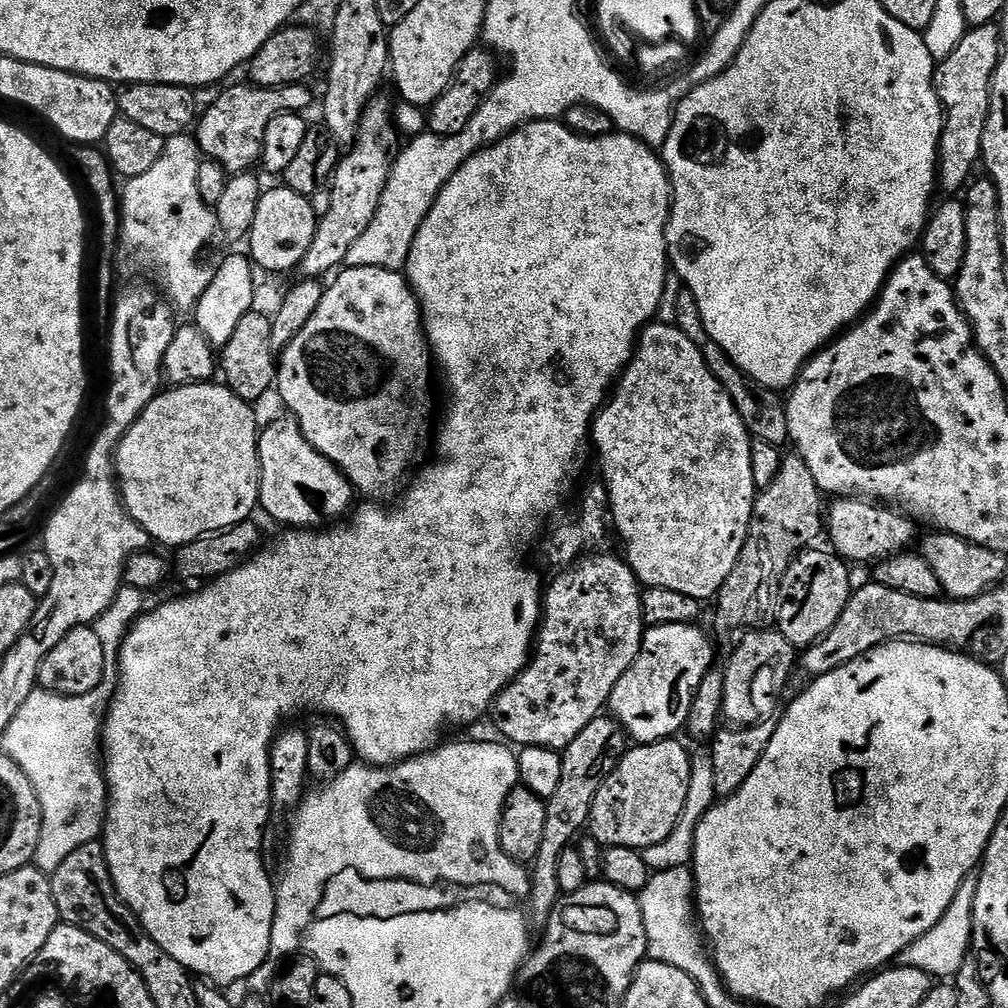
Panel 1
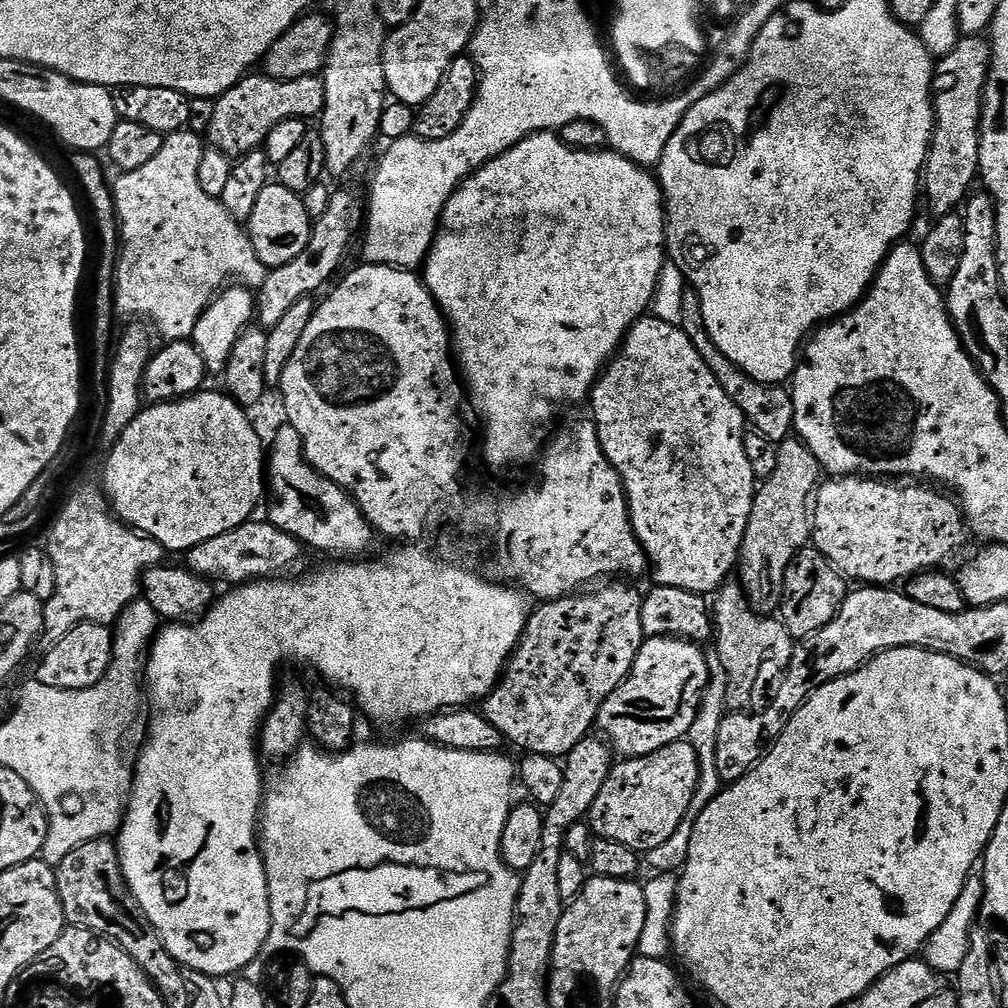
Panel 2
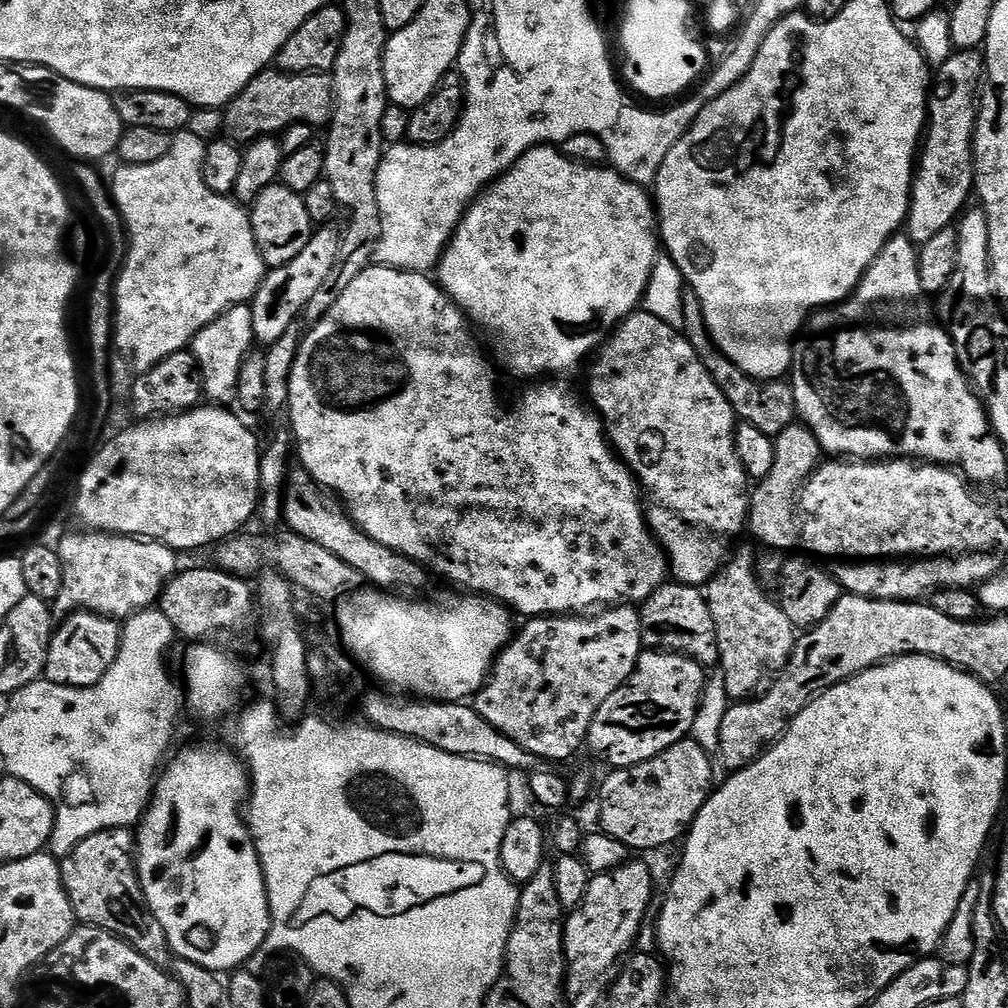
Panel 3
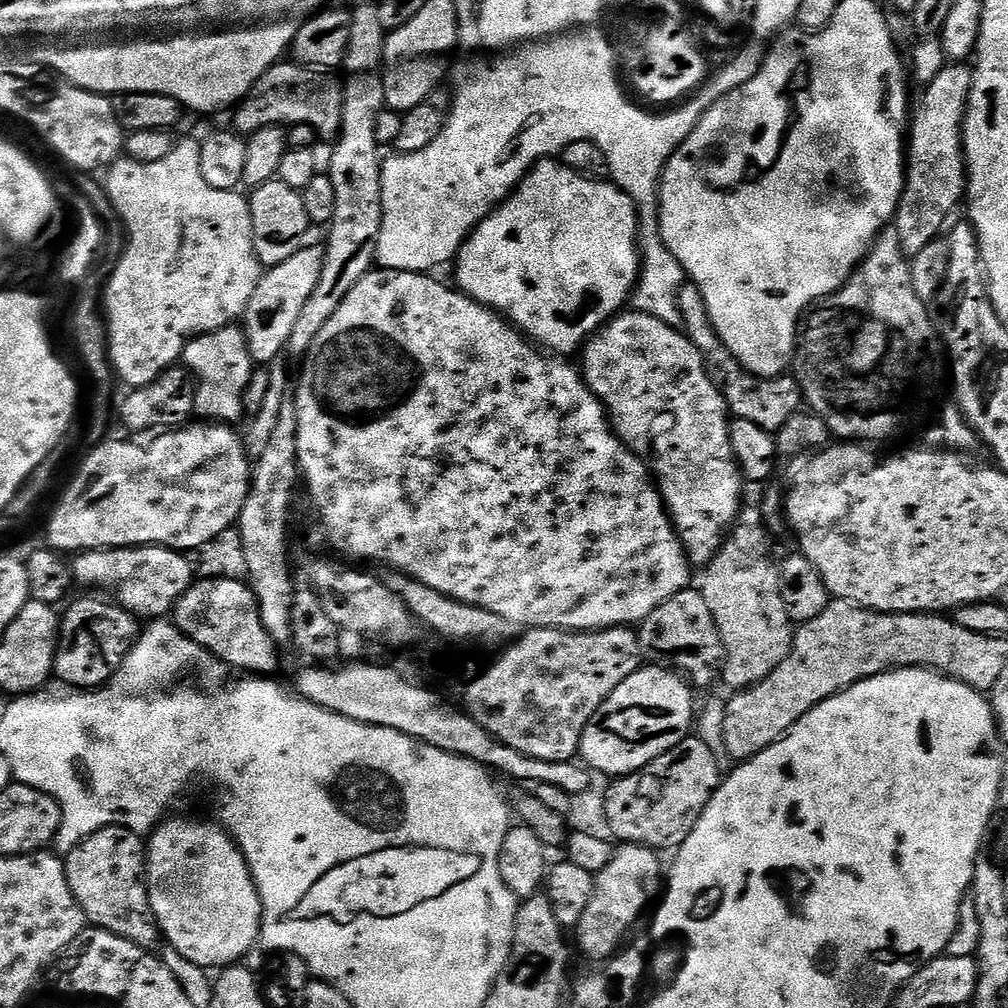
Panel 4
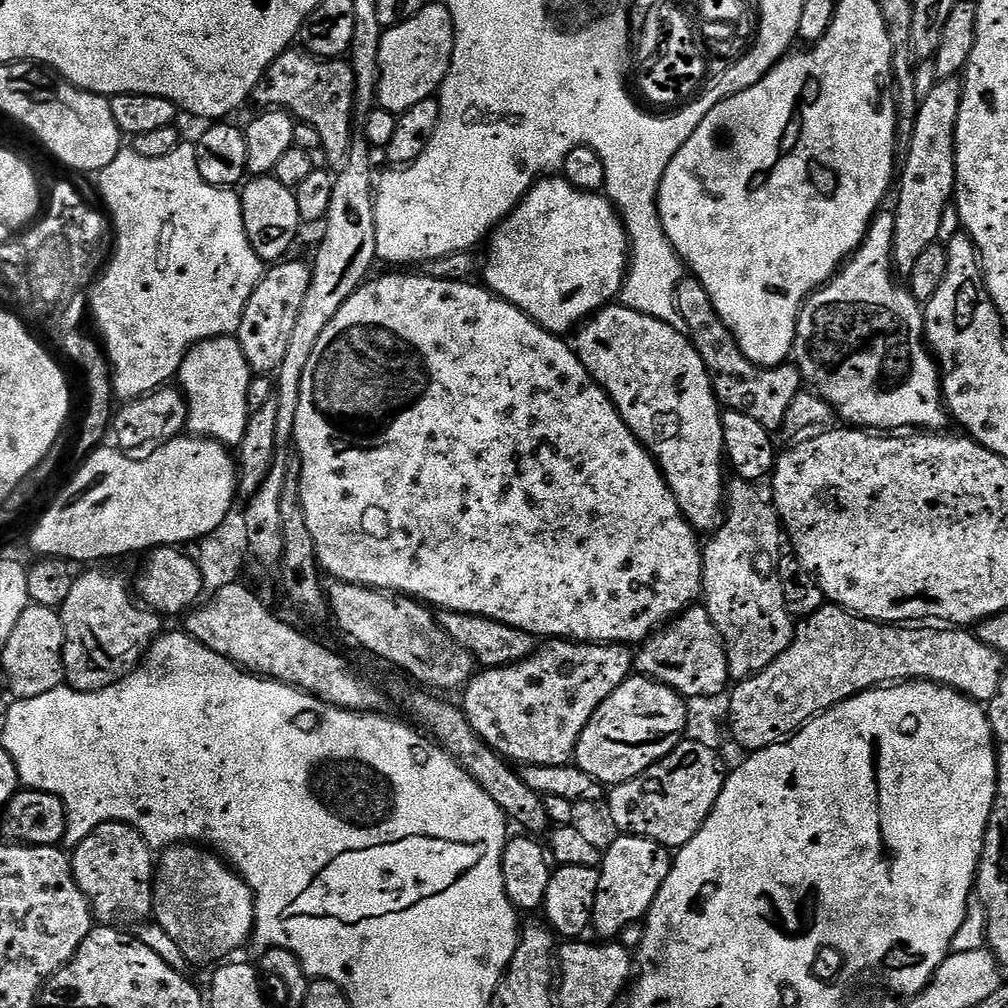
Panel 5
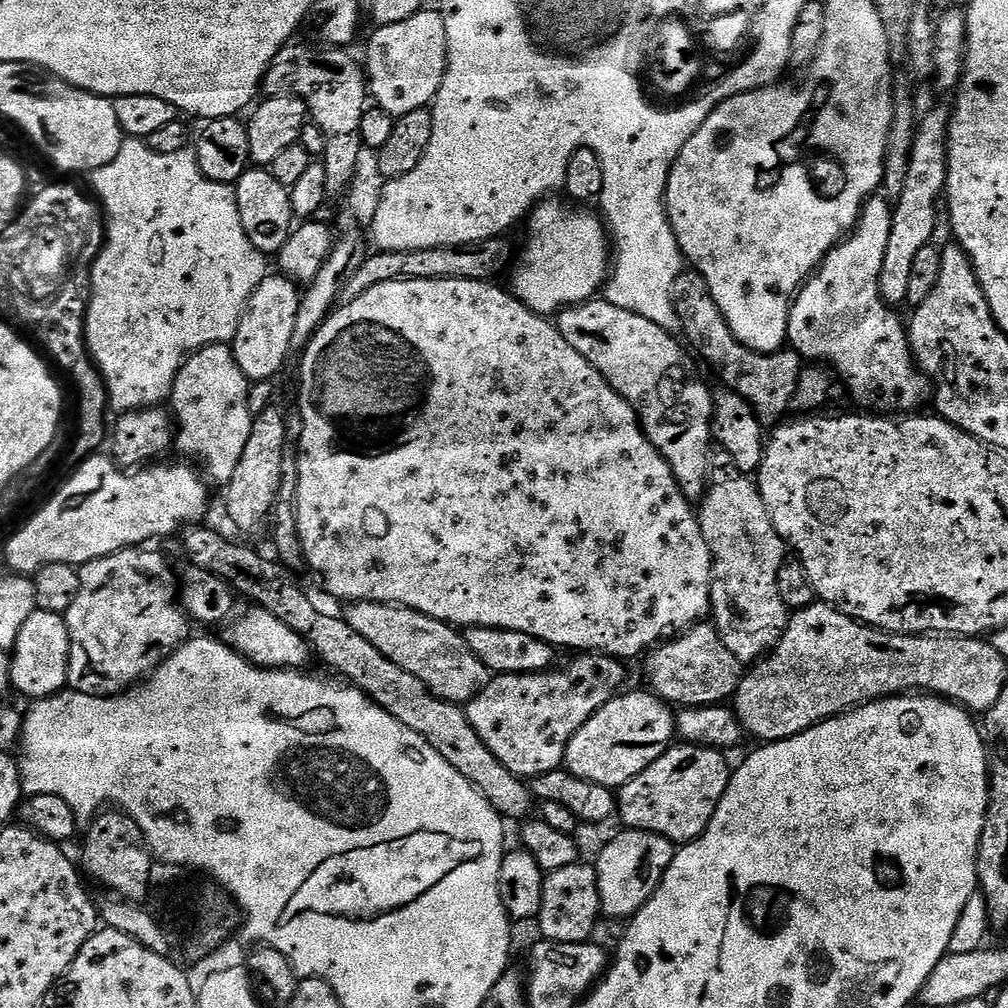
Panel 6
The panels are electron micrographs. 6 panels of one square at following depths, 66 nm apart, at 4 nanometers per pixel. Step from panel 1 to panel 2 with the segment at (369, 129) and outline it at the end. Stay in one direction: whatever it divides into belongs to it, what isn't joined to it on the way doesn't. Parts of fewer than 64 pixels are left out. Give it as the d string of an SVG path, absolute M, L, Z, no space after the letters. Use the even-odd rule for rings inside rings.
M352 192L331 193L329 209L326 214L317 219L312 225L310 242L294 262L286 266L278 266L271 269L265 275L264 284L258 290L258 324L265 330L271 330L282 322L286 310L297 304L299 300L311 297L336 271L352 244L352 239L357 239L362 225L366 220L366 204L363 199L359 200Z

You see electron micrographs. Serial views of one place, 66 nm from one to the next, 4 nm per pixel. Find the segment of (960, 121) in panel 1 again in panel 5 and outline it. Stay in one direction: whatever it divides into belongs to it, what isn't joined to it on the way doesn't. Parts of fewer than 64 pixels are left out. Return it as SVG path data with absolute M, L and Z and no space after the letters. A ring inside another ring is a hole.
M937 79L934 88L928 90L916 109L914 134L910 138L910 150L898 172L900 193L894 205L896 225L892 266L897 277L909 276L926 246L941 239L944 211L947 208L949 211L956 195L956 123L963 93L959 79Z

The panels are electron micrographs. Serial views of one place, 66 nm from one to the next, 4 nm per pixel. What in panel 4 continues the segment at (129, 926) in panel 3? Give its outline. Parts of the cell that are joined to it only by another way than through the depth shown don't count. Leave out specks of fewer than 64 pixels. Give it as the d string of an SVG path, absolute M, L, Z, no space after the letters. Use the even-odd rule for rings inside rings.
M117 824L110 826L109 828L103 828L94 834L90 834L90 838L86 838L74 851L67 853L67 855L63 857L63 862L64 869L66 870L66 882L70 886L70 890L74 894L74 898L82 906L85 921L87 921L91 927L101 928L110 934L118 934L122 938L126 938L130 942L134 942L139 948L152 950L155 949L154 946L156 943L161 943L162 933L160 930L160 925L157 924L156 915L154 914L154 910L148 901L148 878L146 875L148 871L148 849L146 847L145 837L141 835L141 833L130 830L129 828L119 828Z

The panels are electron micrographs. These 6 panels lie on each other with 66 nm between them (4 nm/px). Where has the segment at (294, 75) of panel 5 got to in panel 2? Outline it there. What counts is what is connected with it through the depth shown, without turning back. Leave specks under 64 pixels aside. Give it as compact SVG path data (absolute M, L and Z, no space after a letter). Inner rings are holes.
M249 74L240 80L230 90L226 90L226 94L222 94L211 105L212 117L208 120L208 136L206 132L206 140L209 145L218 150L222 150L222 154L239 158L263 149L266 138L270 134L270 130L274 130L274 126L278 126L278 122L286 122L287 120L303 120L305 122L319 117L324 111L324 103L326 102L326 90L324 82L320 76L307 76L306 78L294 78L293 80L275 80L266 74Z

